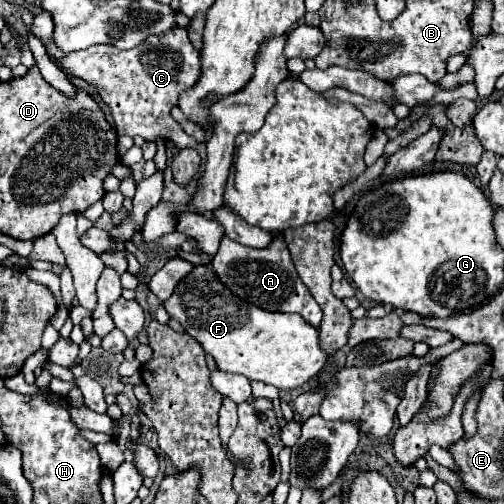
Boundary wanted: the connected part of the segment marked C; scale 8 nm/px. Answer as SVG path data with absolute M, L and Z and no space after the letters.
M178 27L174 33L154 39L148 37L148 41L130 51L120 51L114 45L94 45L84 51L72 51L58 61L72 77L80 77L98 89L102 101L112 109L114 125L120 135L140 135L146 141L164 137L176 147L196 145L196 141L186 135L180 123L170 115L172 107L178 105L180 93L192 89L202 75L200 53L188 41L186 29Z

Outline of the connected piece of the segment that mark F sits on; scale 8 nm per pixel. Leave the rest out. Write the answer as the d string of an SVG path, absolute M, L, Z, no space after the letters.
M196 265L164 307L170 317L180 321L184 331L216 359L216 365L222 371L240 373L250 381L254 379L290 391L306 385L326 365L318 327L296 313L270 313L240 303L240 299L218 281L210 265Z

